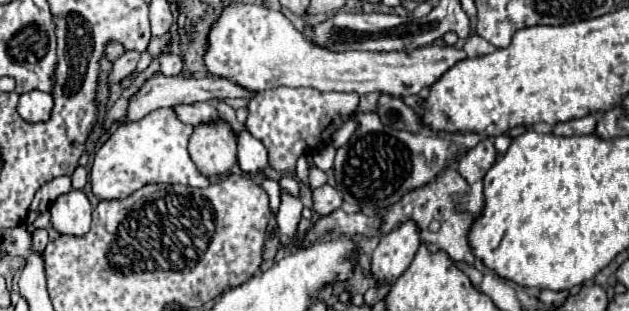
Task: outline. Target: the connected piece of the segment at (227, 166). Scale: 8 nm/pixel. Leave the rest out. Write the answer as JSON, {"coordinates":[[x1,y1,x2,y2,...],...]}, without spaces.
{"coordinates":[[225,118,197,124,189,138,189,154,209,178,227,174,237,160,237,138]]}

